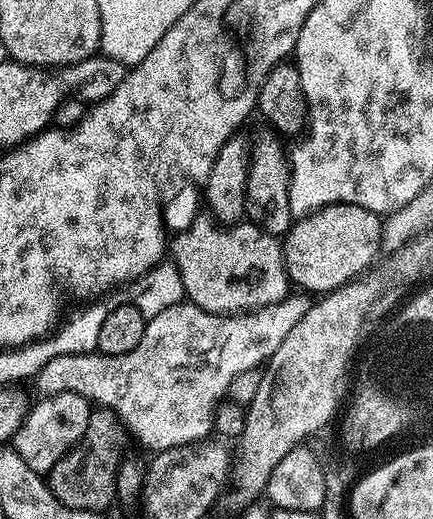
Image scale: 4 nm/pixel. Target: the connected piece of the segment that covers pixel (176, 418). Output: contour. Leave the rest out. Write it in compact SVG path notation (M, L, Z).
M290 296L284 298L282 302L276 302L270 306L264 306L258 310L251 310L243 314L212 314L203 308L199 308L194 302L183 300L171 308L163 308L163 312L159 312L154 318L148 319L145 323L143 340L139 340L139 344L135 344L135 348L131 348L131 352L127 352L123 356L107 356L100 352L94 352L91 354L55 356L55 360L47 360L47 364L43 364L43 368L37 373L35 385L37 385L38 391L36 393L41 396L48 396L50 394L58 394L59 392L75 392L87 399L90 404L96 404L98 407L113 411L117 415L121 425L131 435L132 441L134 438L139 445L146 446L149 452L170 450L176 446L192 446L210 437L213 430L212 417L214 411L219 406L219 400L224 399L228 395L231 380L235 376L239 376L239 372L247 372L248 370L256 370L264 367L275 352L275 348L279 348L279 344L283 344L283 340L287 340L287 332L291 332L291 328L295 328L295 324L299 324L301 317L310 308L310 299L308 297L305 298Z

